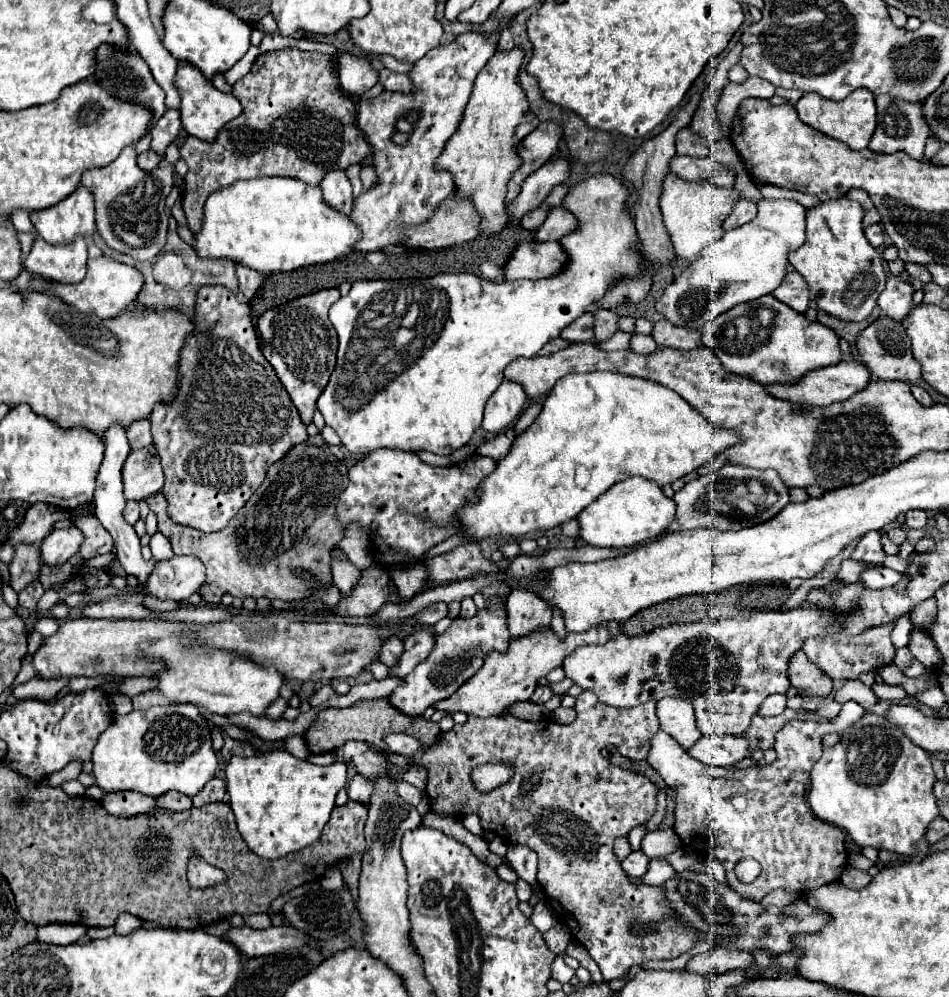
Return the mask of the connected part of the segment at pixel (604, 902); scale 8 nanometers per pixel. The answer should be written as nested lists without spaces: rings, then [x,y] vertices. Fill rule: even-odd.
[[[582,691],[576,699],[576,721],[570,725],[560,725],[554,721],[522,721],[514,715],[502,717],[468,717],[466,725],[454,725],[452,731],[442,733],[430,749],[422,749],[420,741],[404,733],[392,733],[384,741],[388,749],[394,753],[402,753],[404,757],[412,757],[412,763],[420,763],[428,769],[428,797],[432,811],[444,817],[464,817],[478,815],[480,823],[486,831],[494,831],[502,839],[508,837],[508,843],[528,845],[538,855],[538,883],[542,885],[546,897],[550,899],[552,909],[558,919],[568,925],[570,933],[588,949],[590,957],[598,963],[606,981],[622,977],[630,967],[642,965],[650,959],[672,959],[692,949],[698,943],[698,933],[692,927],[684,927],[678,923],[674,915],[670,915],[668,903],[664,903],[662,887],[648,887],[644,883],[630,883],[626,873],[622,871],[618,859],[612,853],[612,845],[616,837],[628,835],[630,829],[646,823],[656,813],[656,789],[644,775],[612,765],[602,749],[614,745],[618,753],[626,759],[640,761],[648,755],[648,739],[660,729],[656,719],[656,701],[646,701],[642,705],[620,709],[602,705],[592,691]],[[508,761],[516,767],[510,783],[490,791],[480,793],[474,789],[470,781],[470,771],[484,763]],[[572,817],[584,823],[588,829],[572,829]],[[636,919],[648,921],[656,925],[656,931],[650,935],[634,937],[628,925]]]

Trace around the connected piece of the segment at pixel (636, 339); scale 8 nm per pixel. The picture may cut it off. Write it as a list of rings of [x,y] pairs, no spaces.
[[[632,335],[630,351],[638,355],[650,355],[656,351],[656,341],[650,335]]]

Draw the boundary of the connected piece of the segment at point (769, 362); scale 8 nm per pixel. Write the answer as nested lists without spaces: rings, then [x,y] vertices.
[[[772,295],[762,297],[760,305],[776,311],[776,317],[774,317],[770,339],[764,345],[760,345],[756,351],[752,349],[752,353],[750,353],[750,349],[748,349],[748,353],[728,353],[728,349],[724,349],[722,341],[726,337],[722,337],[722,327],[720,327],[722,317],[702,329],[702,345],[710,347],[716,353],[716,357],[720,357],[720,363],[724,365],[724,369],[728,369],[730,373],[748,377],[748,379],[752,379],[760,385],[794,383],[806,371],[836,365],[842,359],[842,353],[840,353],[840,347],[838,347],[838,335],[832,329],[824,327],[818,321],[808,321],[802,313],[796,313],[794,309],[780,303]]]

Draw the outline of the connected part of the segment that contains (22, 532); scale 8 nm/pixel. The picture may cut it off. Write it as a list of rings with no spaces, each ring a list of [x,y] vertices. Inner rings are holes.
[[[36,503],[32,505],[26,515],[24,521],[10,533],[10,543],[12,545],[20,545],[20,543],[38,543],[42,541],[52,529],[56,521],[66,519],[66,511],[56,509],[52,505],[44,505],[44,503]]]

